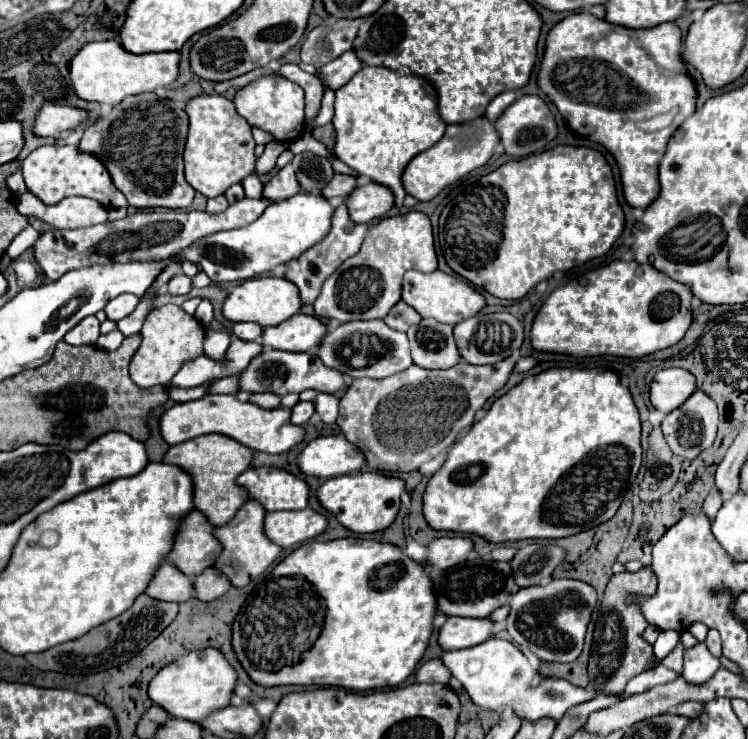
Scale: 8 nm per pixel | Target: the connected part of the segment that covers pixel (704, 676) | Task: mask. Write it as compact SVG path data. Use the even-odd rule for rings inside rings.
M700 642L694 648L688 648L684 652L682 676L690 684L704 684L706 680L710 680L716 674L718 668L720 668L720 660L710 654L710 650L706 648L704 642Z

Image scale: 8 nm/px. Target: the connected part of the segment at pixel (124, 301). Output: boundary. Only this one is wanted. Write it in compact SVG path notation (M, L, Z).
M120 294L120 296L112 298L112 300L106 304L104 312L106 312L106 318L108 318L108 320L118 322L118 320L126 318L136 306L138 306L138 298L136 298L136 296L132 296L132 294Z

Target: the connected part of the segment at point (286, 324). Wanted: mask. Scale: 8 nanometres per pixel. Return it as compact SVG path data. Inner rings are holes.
M294 314L278 326L268 326L262 332L262 346L288 352L310 352L318 348L326 334L326 326L316 316Z

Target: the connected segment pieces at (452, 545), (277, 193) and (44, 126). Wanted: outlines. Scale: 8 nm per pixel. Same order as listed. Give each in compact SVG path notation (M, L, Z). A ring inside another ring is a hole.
M438 538L428 544L426 564L432 568L450 568L466 560L468 552L472 552L472 542L468 538Z
M292 165L284 166L276 176L270 178L268 184L264 184L264 190L262 190L262 196L264 198L270 198L270 200L286 200L286 198L292 198L300 192L300 184L294 176L294 170Z
M46 102L34 118L32 132L34 136L56 136L60 132L74 130L78 124L84 124L86 118L88 118L86 110Z

